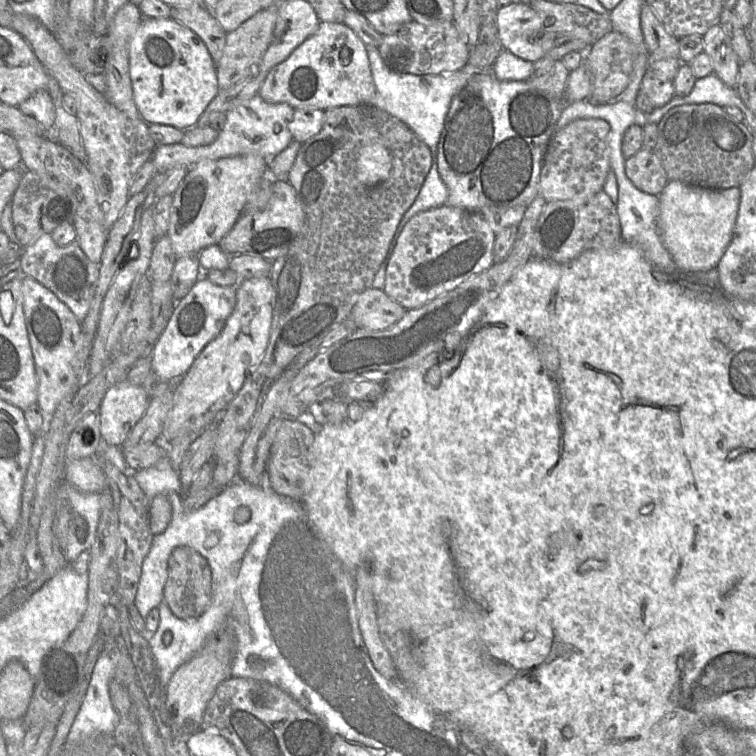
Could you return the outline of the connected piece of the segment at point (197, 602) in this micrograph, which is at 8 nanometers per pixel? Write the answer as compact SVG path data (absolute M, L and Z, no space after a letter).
M179 546L168 561L168 577L163 598L172 613L181 619L199 617L207 609L211 600L211 570L207 560L187 546Z

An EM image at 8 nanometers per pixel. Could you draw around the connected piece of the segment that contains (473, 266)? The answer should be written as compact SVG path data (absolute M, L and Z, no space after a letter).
M444 204L420 212L406 223L398 238L383 291L407 310L418 308L492 266L495 239L479 211Z

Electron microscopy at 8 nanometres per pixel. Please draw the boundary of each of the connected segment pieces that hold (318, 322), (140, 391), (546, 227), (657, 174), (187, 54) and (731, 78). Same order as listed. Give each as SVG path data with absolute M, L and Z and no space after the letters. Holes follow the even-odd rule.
M373 104L339 106L325 110L325 114L322 129L301 144L295 162L285 177L294 187L305 212L306 234L287 255L271 261L273 299L268 345L218 423L213 462L221 456L240 453L263 395L272 383L270 381L289 367L299 353L350 317L357 297L372 287L396 229L415 201L431 168L431 150L425 142L406 123ZM372 142L381 142L390 151L392 169L384 182L368 187L356 178L355 166L361 148Z
M127 379L111 385L98 411L103 441L109 445L121 447L144 416L150 401L151 397L142 386L133 385Z
M602 189L589 199L547 203L534 231L532 257L566 263L588 249L613 248L621 240L621 226L616 205Z
M645 148L626 159L625 173L636 188L651 195L658 196L669 182L659 158Z
M142 18L130 43L130 77L134 102L141 118L148 124L170 125L182 130L196 126L220 91L216 65L205 43L192 30L172 18Z
M719 22L709 28L703 43L703 52L711 58L714 74L725 85L736 87L740 62Z

